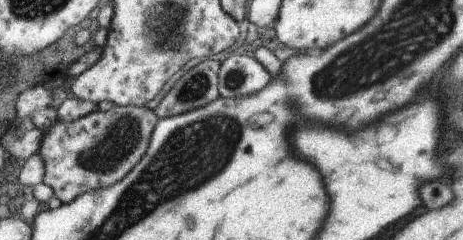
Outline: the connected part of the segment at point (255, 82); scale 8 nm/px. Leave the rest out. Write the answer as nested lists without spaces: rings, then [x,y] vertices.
[[[241,50],[231,53],[219,72],[221,96],[235,98],[257,93],[271,83],[271,77],[271,72],[256,56],[245,55]]]

